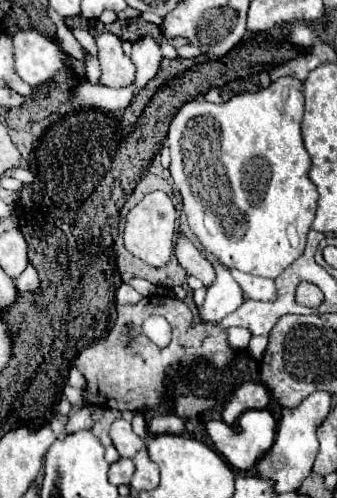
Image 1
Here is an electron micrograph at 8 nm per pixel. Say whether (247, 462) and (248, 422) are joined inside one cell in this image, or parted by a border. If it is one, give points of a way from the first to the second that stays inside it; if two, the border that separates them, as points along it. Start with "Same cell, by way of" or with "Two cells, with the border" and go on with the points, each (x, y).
Same cell, by way of (255, 442)

